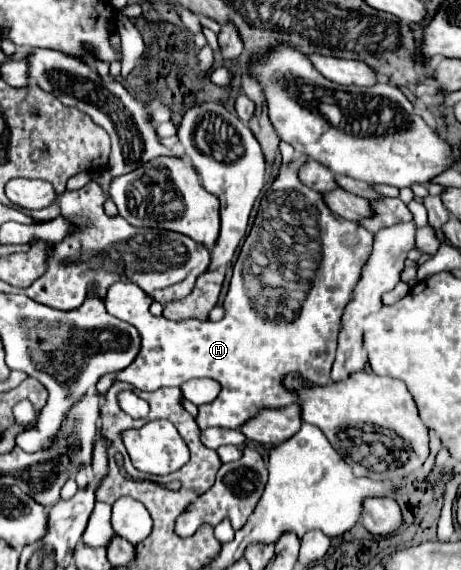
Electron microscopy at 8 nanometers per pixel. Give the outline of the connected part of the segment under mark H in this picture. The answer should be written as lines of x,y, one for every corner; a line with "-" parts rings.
299,155
289,165
281,165
275,181
265,191
251,233
247,235
239,259
233,267
233,279
225,297
225,317
219,323
205,323
199,319
171,321
149,313
151,297
137,285
115,283
107,291
105,307
107,313
135,325
143,337
139,357
121,373
119,381
127,381
137,389
151,391
159,387
181,387
185,381
195,377
209,377
221,385
221,393
213,403
199,407
197,425
239,429
243,423
253,419
261,409
277,409
297,401
297,393
283,387
283,379
289,373
297,373
303,379
303,387
327,385
329,371
335,359
335,341
339,333
339,321
343,305
351,299
351,289
359,279
359,269
367,261
373,245
373,233
335,215
323,201
319,191
309,189
297,177
307,157

